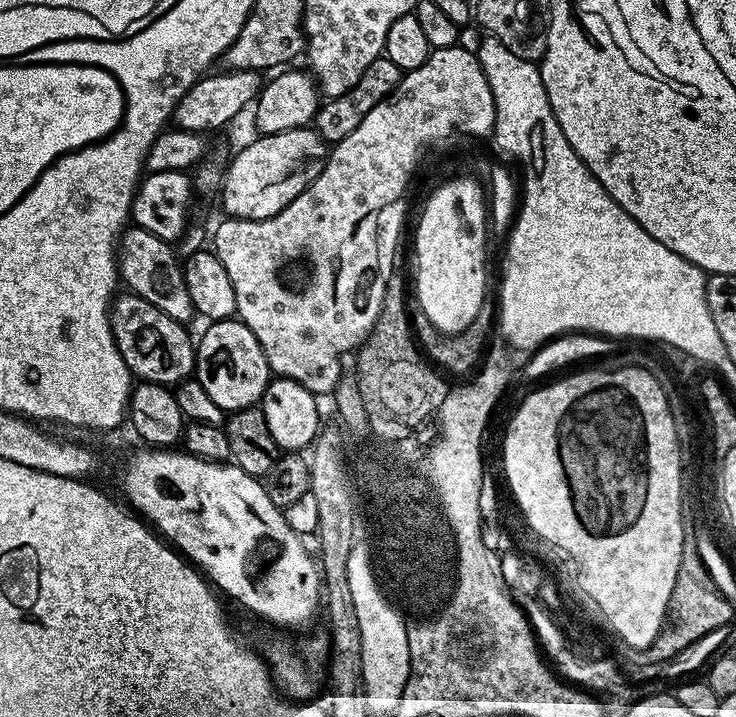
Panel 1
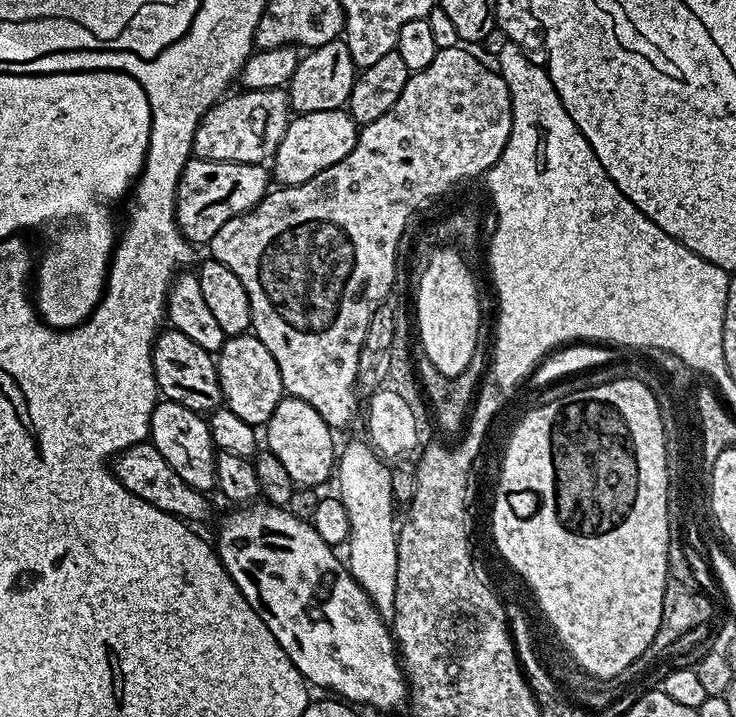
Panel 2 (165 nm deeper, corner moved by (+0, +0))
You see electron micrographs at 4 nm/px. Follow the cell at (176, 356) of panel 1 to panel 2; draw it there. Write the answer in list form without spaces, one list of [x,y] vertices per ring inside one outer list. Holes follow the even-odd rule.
[[[169,327],[157,335],[152,343],[152,369],[156,387],[163,399],[173,400],[201,414],[211,414],[221,407],[224,395],[220,389],[213,353],[202,350],[198,342],[186,338],[186,334],[178,329]]]

